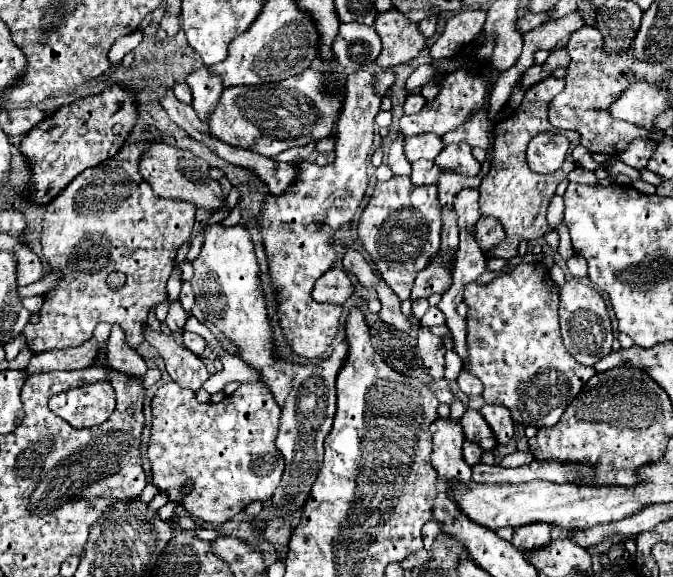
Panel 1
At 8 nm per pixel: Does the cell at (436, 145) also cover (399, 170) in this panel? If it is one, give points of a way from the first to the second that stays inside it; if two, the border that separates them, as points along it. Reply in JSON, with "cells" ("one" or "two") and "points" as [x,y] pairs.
{"cells":"two","points":[[407,137],[405,139],[404,152],[407,154],[408,160],[412,163]]}

